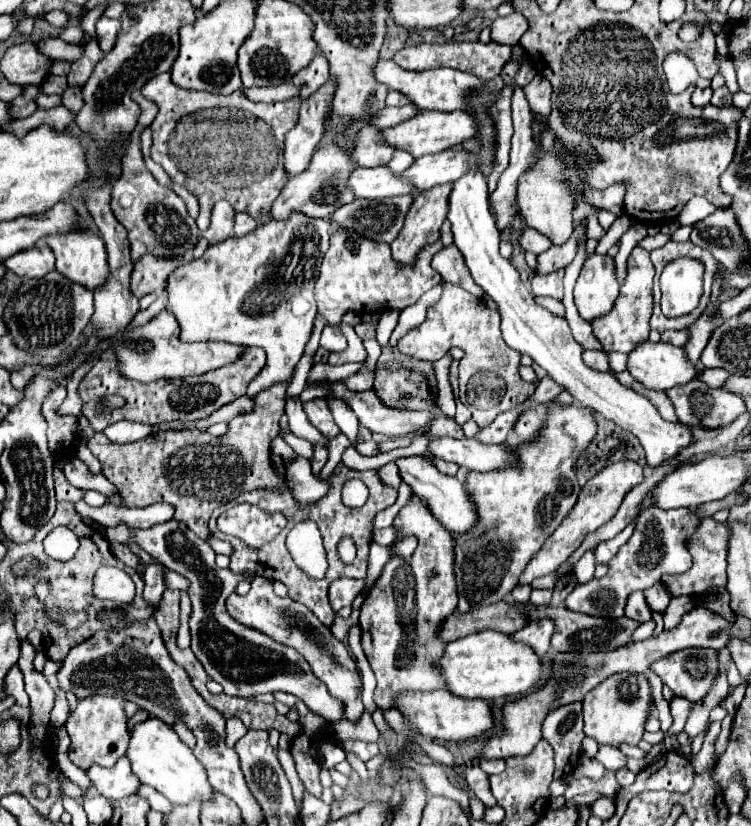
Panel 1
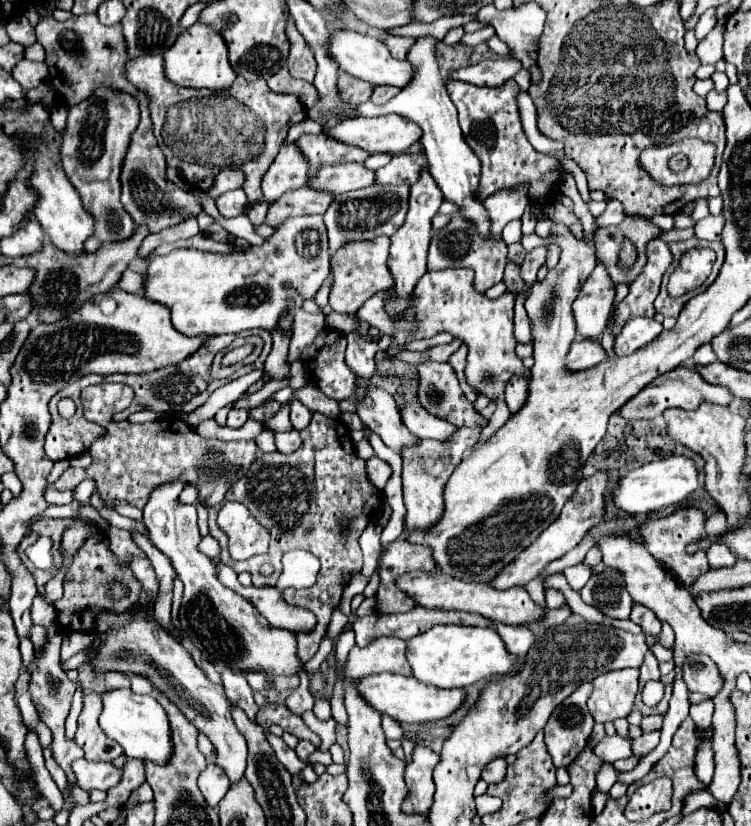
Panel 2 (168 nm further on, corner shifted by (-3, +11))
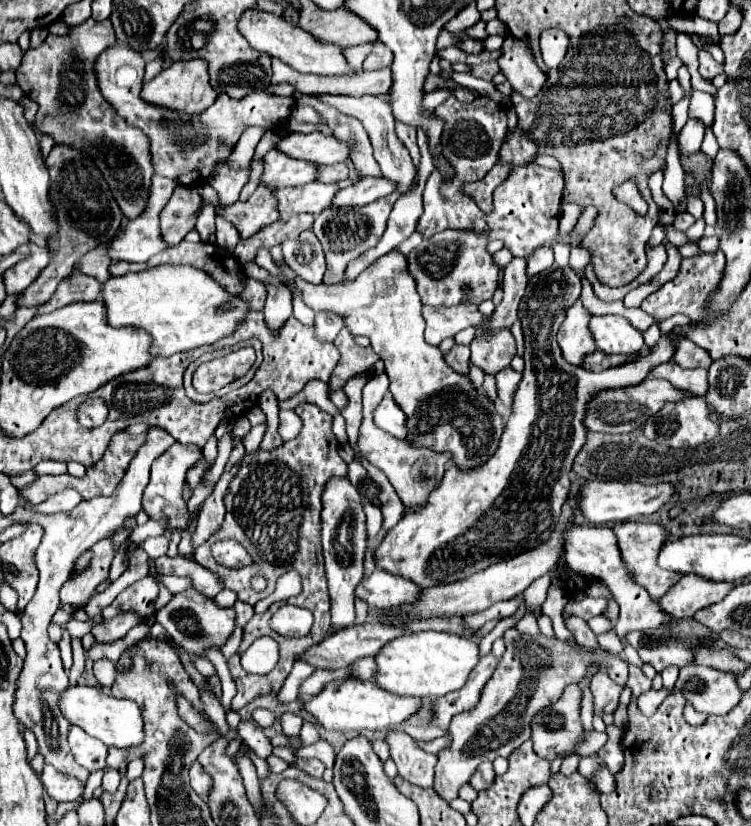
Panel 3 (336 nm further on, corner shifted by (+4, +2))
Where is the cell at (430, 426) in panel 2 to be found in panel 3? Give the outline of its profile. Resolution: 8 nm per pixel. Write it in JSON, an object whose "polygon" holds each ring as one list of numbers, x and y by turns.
{"polygon":[[386,396,378,408,374,410,374,424,382,430,386,430,388,434,396,436,396,438,404,438,406,436,406,418,404,412,398,410,398,406,394,406,394,400,390,396]]}

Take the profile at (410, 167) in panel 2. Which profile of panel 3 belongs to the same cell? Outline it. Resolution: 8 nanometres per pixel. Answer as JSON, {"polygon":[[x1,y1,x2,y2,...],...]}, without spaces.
{"polygon":[[362,178,358,184,340,190,334,196,334,206,332,208,342,208,342,206,366,206,386,194,394,192,394,184,386,182,386,178]]}

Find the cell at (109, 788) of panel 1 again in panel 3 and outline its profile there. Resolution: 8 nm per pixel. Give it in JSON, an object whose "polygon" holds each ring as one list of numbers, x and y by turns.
{"polygon":[[44,764,42,776,40,776,44,790,50,798,54,798,56,802,74,802,82,796,82,784,74,778,68,778,60,772,54,770,54,766]]}

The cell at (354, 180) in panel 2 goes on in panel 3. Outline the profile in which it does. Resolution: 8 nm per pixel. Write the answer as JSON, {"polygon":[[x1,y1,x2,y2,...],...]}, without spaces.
{"polygon":[[310,182,304,186,288,186,282,190,276,190,278,200,278,212,280,220,288,220,290,216,308,212,318,214,324,208,332,204,332,198,336,196,338,186,336,184,322,184,322,182]]}

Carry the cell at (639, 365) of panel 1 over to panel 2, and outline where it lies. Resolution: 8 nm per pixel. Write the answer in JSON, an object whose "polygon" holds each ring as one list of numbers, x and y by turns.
{"polygon":[[637,317,627,321,623,331,615,337,615,353,617,357,625,357,641,349,643,345,655,341,663,331,663,325,649,317]]}

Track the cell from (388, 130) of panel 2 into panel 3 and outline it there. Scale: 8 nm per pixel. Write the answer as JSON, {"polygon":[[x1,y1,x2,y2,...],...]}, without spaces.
{"polygon":[[320,132,286,134,276,142,276,150,290,158,314,164,336,164,344,162,350,156,348,144,336,140,334,136,324,136]]}

